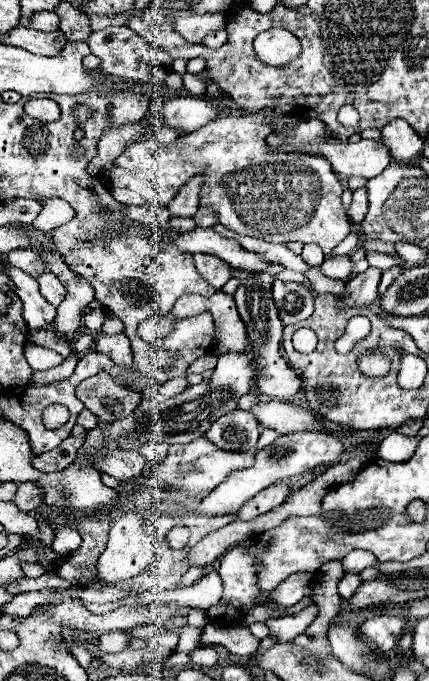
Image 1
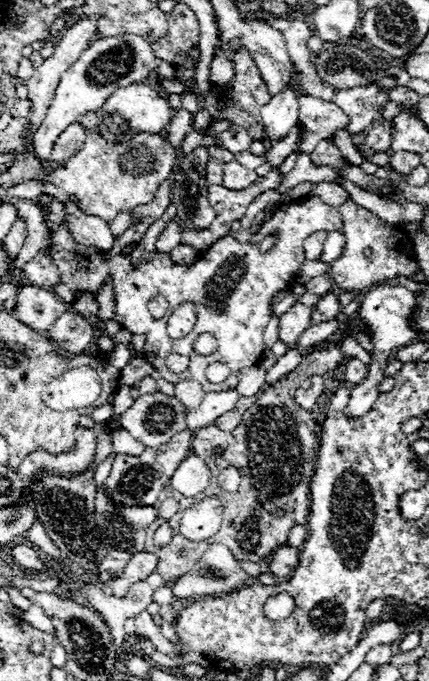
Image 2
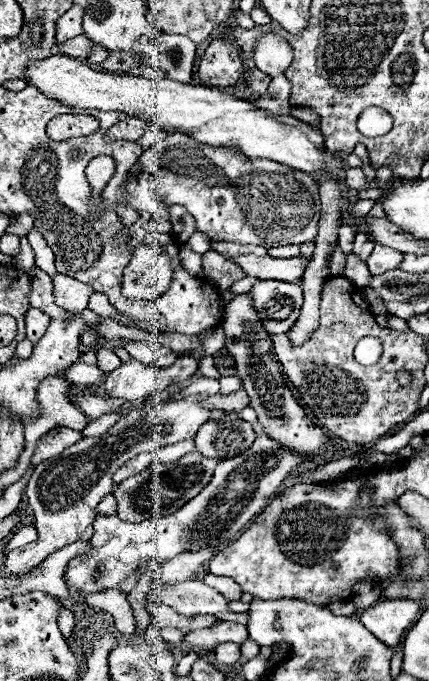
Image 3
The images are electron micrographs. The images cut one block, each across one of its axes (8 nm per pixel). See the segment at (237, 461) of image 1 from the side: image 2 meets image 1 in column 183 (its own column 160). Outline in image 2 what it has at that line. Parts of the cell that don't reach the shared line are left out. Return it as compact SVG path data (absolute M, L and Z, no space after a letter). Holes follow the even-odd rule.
M178 432L172 436L170 442L160 444L158 448L146 448L142 456L128 456L128 454L118 454L112 464L112 472L106 480L106 494L114 504L122 506L154 506L158 500L160 490L164 490L170 484L172 472L178 468L180 460L188 456L192 444L192 434L190 432Z

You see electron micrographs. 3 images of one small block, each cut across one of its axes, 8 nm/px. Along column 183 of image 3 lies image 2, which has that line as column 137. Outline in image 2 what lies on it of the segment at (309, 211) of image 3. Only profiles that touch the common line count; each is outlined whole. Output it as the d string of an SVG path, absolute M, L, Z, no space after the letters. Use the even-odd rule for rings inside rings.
M88 132L82 150L64 164L64 170L56 168L44 180L76 194L84 214L110 222L118 212L132 212L140 204L150 204L156 188L172 178L174 168L176 150L158 134L136 134L128 142L110 144L98 132Z

